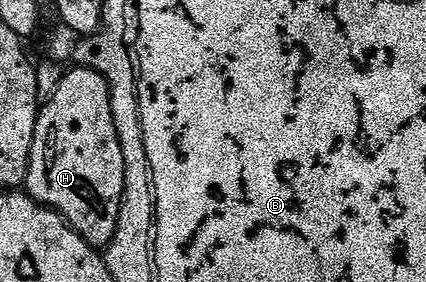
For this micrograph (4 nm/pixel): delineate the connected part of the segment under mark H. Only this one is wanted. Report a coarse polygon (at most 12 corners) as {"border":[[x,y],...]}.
{"border":[[65,71],[36,117],[27,195],[97,250],[124,163],[106,78]]}

